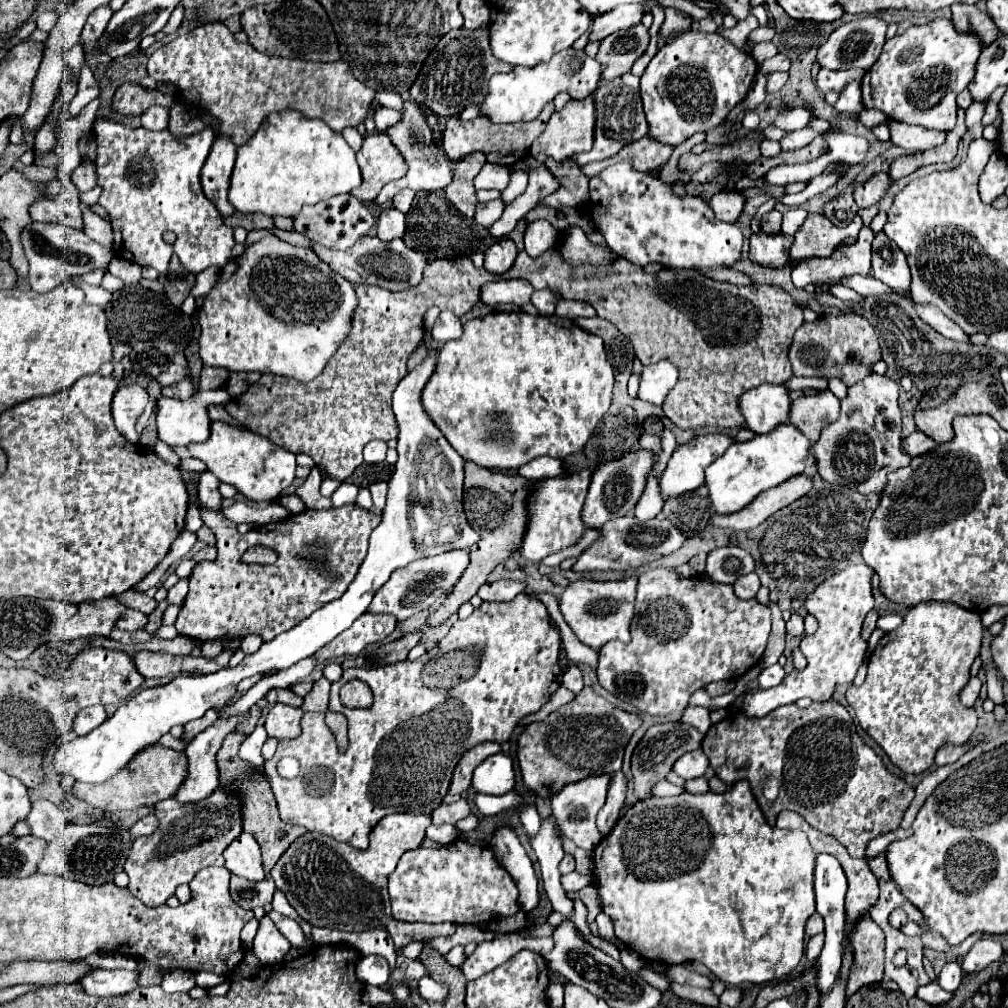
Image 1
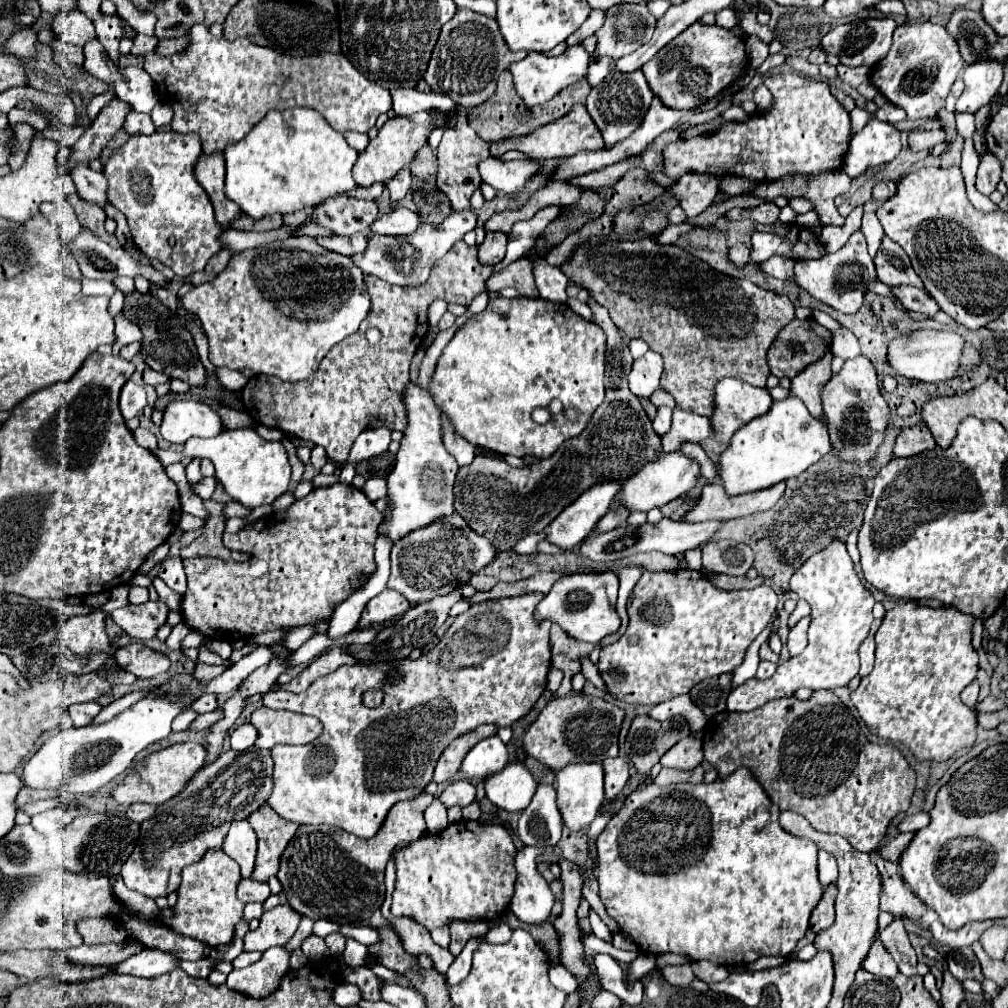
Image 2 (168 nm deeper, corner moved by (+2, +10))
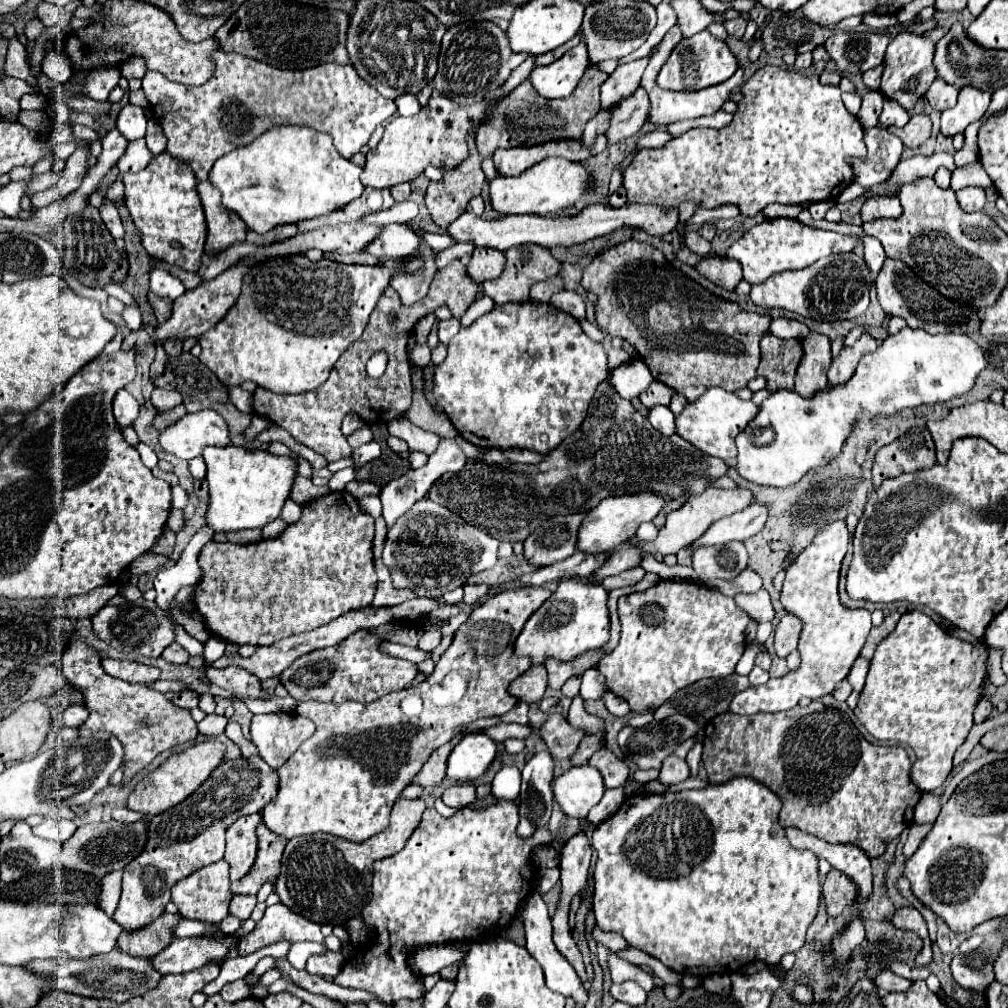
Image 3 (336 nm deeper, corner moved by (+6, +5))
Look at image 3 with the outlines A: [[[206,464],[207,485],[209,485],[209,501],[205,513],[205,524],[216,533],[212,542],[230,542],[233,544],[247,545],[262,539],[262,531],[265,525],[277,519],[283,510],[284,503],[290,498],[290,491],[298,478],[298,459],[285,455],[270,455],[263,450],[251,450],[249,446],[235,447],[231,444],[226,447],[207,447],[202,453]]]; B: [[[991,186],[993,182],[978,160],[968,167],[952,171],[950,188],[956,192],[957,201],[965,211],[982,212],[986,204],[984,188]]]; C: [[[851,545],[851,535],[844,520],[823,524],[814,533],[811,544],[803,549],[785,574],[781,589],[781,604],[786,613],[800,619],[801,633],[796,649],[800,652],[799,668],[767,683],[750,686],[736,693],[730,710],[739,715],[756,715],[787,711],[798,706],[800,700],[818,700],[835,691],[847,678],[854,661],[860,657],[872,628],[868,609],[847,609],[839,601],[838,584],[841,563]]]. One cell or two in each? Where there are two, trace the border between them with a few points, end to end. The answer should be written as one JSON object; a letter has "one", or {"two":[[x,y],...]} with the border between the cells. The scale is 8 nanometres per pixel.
{"A":{"two":[[259,530],[257,528],[245,528],[229,532],[216,532]]},"B":{"two":[[983,188],[973,185],[963,187],[956,192]]},"C":"one"}

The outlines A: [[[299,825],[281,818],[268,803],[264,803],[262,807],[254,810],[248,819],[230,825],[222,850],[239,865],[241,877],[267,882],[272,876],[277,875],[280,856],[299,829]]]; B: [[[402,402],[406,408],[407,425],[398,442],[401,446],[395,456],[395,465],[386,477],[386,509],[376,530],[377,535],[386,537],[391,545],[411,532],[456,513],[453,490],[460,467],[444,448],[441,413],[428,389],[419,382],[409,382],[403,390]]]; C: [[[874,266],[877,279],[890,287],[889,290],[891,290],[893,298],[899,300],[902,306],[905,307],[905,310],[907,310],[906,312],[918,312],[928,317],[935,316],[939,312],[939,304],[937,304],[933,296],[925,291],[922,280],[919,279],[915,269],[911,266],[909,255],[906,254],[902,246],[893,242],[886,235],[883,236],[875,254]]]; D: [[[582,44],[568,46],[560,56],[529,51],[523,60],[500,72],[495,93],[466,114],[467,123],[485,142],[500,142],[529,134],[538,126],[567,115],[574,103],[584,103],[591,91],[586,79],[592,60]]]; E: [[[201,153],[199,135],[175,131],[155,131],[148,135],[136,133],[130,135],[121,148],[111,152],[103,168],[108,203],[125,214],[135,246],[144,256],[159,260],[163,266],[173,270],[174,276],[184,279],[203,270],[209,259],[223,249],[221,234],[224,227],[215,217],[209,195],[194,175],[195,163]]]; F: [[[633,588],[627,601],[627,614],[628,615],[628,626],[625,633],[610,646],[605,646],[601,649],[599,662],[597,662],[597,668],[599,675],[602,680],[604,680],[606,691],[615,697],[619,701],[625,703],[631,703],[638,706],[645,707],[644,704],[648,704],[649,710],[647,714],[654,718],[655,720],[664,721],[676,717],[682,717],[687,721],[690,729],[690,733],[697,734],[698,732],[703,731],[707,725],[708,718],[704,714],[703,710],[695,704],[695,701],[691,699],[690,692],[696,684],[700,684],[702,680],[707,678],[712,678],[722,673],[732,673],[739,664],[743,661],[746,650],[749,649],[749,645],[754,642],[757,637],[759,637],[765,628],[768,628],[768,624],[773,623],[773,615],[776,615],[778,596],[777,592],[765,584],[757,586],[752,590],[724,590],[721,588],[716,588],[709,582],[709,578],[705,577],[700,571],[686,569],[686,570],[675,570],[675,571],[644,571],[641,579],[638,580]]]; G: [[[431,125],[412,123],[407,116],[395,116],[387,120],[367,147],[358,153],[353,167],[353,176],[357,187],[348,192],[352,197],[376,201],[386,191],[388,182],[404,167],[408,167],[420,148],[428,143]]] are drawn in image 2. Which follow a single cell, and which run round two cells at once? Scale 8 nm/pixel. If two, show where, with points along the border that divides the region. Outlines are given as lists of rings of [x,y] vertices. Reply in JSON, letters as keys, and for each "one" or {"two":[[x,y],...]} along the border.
{"A":{"two":[[248,819],[247,821],[255,832],[257,839],[257,849],[251,877]]},"B":"one","C":{"two":[[890,287],[910,284],[923,289]]},"D":{"two":[[506,71],[511,76],[516,96],[526,107],[545,103],[564,87],[585,79]]},"E":"one","F":{"two":[[689,694],[673,696],[649,708]]},"G":{"two":[[386,184],[376,182],[368,186],[357,187]]}}

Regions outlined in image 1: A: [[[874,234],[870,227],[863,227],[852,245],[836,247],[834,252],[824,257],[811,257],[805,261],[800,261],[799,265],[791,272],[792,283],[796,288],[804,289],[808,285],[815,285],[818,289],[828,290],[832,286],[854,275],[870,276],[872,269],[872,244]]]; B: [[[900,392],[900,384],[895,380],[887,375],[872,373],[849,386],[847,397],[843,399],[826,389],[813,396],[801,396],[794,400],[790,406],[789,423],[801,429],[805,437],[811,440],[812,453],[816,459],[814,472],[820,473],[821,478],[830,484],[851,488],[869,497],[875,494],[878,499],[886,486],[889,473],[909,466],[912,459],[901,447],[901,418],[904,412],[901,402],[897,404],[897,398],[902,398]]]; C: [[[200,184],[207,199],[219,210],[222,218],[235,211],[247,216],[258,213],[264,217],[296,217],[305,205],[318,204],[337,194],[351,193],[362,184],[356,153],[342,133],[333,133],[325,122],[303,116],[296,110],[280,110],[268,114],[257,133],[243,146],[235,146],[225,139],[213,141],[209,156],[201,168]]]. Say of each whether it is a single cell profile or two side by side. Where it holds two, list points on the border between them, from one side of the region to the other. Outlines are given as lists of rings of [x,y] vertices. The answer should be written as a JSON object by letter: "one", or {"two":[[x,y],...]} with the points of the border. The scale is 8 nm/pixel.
{"A":"one","B":{"two":[[840,399],[836,418],[823,428],[817,440],[812,443]]},"C":{"two":[[237,147],[227,191],[227,199],[236,210]]}}

